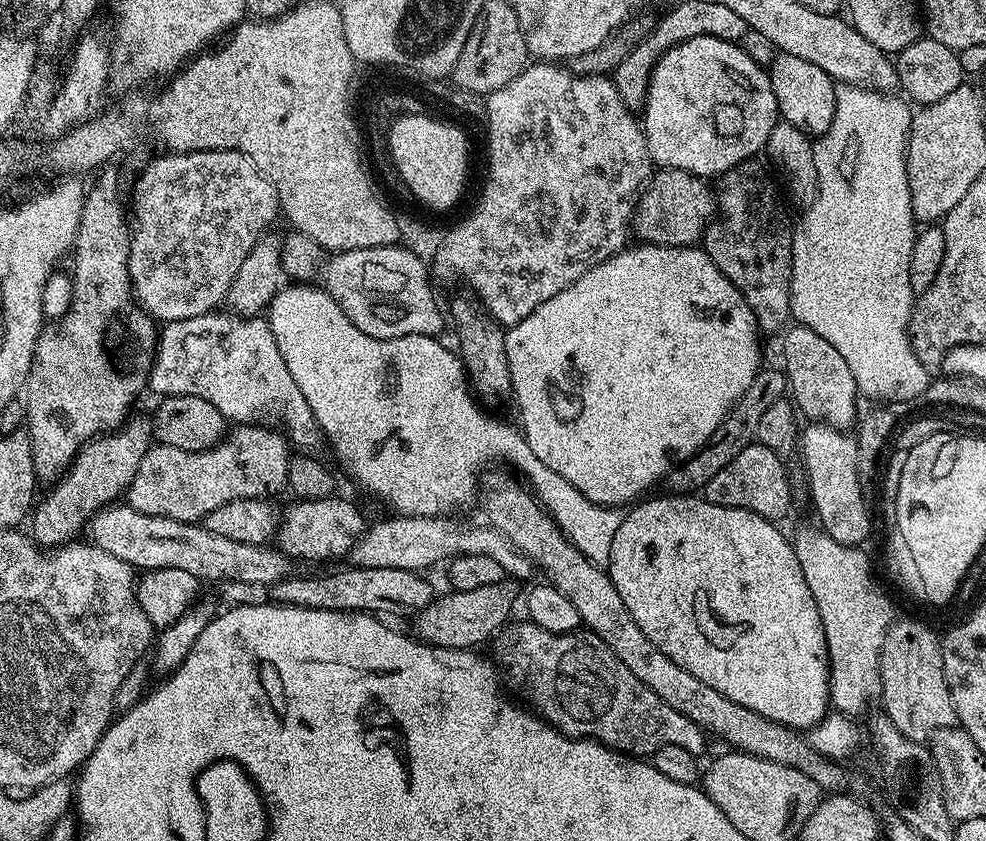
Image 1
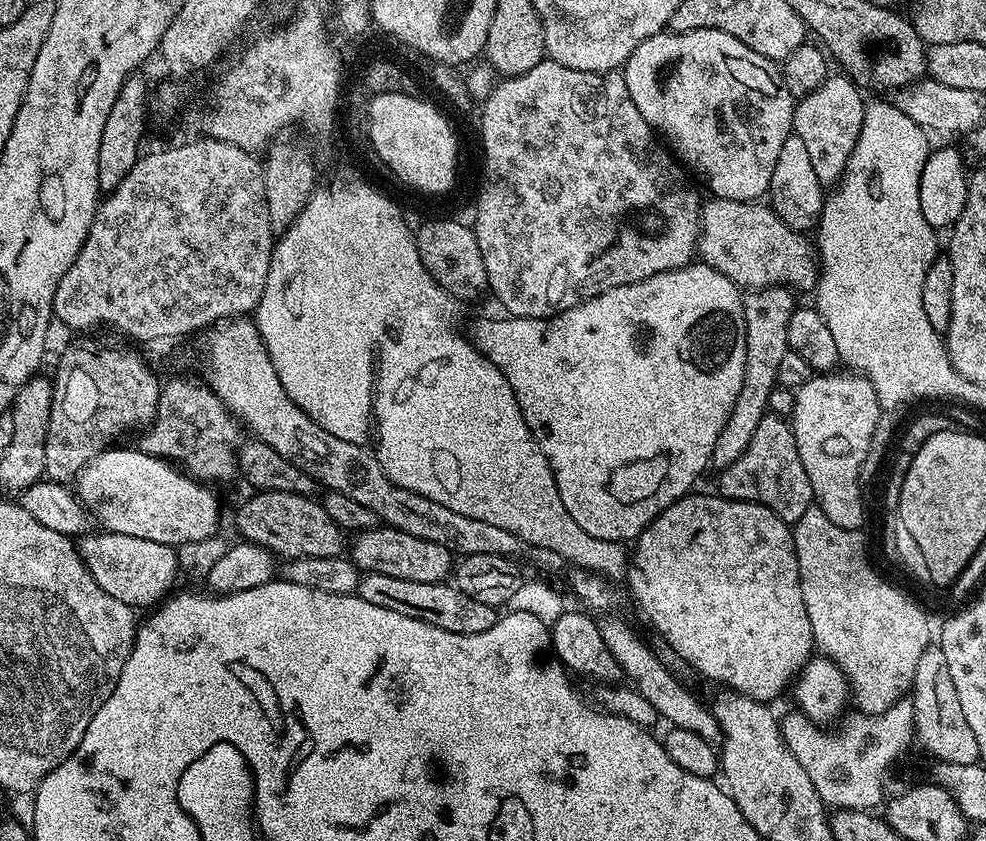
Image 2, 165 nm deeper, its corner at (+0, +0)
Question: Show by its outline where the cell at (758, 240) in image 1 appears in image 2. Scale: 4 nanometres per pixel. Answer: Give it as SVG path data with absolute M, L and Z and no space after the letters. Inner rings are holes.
M783 286L758 288L743 293L744 337L746 338L744 385L742 390L738 390L738 402L734 402L734 410L730 418L726 418L726 426L722 426L722 434L718 434L718 442L714 442L710 461L713 469L729 468L740 457L746 446L750 446L750 438L754 438L754 430L758 430L758 422L762 422L762 418L768 412L768 399L772 389L777 387L778 365L784 355L790 351L788 331L792 313L798 307L795 298L797 299L793 289Z

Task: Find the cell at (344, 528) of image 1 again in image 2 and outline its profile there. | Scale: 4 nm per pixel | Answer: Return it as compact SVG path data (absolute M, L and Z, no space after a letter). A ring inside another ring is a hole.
M377 526L355 533L350 540L350 559L361 573L390 574L390 578L406 578L410 582L438 584L449 579L454 568L453 553L438 542L426 542L426 538L414 538L397 528Z

